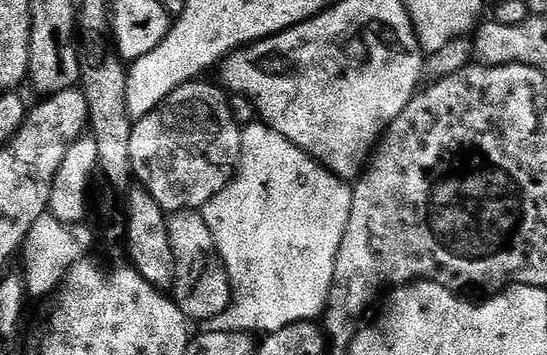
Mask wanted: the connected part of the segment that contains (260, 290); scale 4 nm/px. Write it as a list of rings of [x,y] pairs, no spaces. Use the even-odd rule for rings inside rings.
[[[257,122],[247,125],[242,131],[242,154],[240,155],[240,167],[236,169],[236,177],[223,188],[218,195],[210,198],[210,202],[204,205],[202,211],[206,218],[206,226],[210,226],[210,234],[214,234],[214,242],[218,254],[224,263],[224,269],[228,272],[228,281],[232,287],[232,303],[222,314],[218,314],[213,320],[203,321],[202,328],[205,332],[246,332],[249,334],[267,334],[277,332],[291,324],[311,321],[320,318],[328,307],[328,292],[332,289],[334,278],[334,266],[338,258],[338,250],[342,246],[342,238],[346,234],[346,222],[350,222],[350,206],[352,205],[352,188],[349,181],[340,180],[328,169],[322,167],[318,161],[313,160],[307,152],[304,152],[294,142],[290,142],[278,130],[270,125]]]

